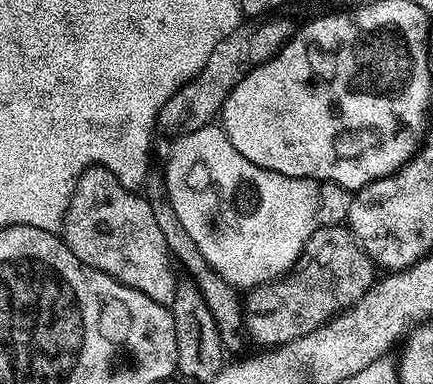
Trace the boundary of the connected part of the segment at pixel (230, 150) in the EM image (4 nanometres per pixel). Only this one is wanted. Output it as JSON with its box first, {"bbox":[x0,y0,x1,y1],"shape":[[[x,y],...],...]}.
{"bbox":[165,124,319,292],"shape":[[[219,124],[197,128],[197,132],[176,138],[170,145],[171,156],[165,169],[167,199],[173,204],[173,212],[177,212],[177,220],[181,220],[181,228],[185,228],[197,248],[201,248],[201,256],[205,256],[207,263],[230,286],[243,292],[282,278],[294,266],[309,236],[317,229],[319,183],[313,178],[281,176],[281,172],[269,172],[245,160]]]}

